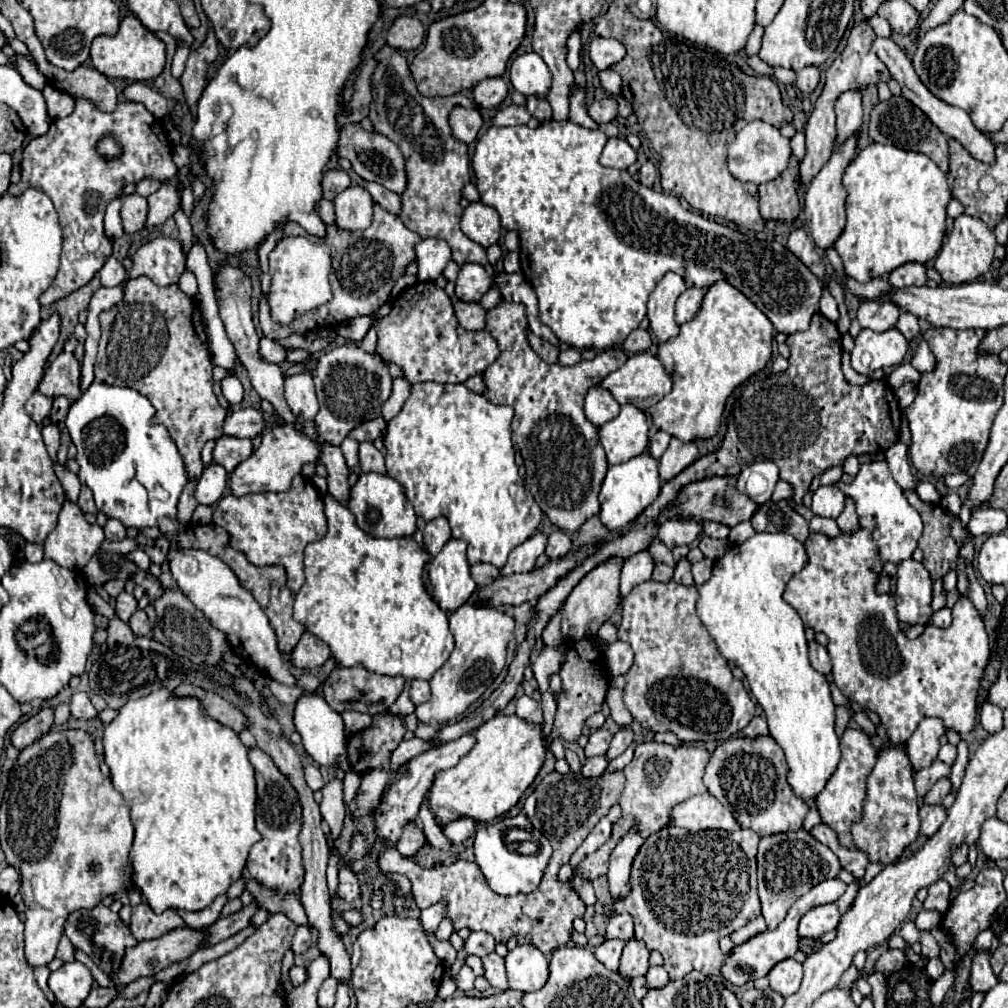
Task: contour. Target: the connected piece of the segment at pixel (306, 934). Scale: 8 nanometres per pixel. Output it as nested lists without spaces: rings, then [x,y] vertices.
[[[297,927],[291,951],[295,955],[301,955],[301,953],[305,953],[309,949],[309,945],[311,945],[311,929],[309,927]]]

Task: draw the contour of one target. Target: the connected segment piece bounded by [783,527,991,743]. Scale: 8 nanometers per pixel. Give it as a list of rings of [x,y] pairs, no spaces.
[[[859,527],[853,533],[841,533],[837,537],[811,531],[809,539],[805,541],[805,549],[807,565],[787,583],[783,599],[799,613],[805,627],[827,635],[826,648],[833,661],[833,673],[843,671],[843,677],[833,677],[839,691],[859,705],[879,713],[879,719],[887,729],[887,737],[897,739],[897,743],[909,739],[923,717],[941,717],[945,727],[951,727],[961,735],[971,733],[979,725],[977,691],[991,653],[983,619],[973,603],[965,597],[957,599],[949,629],[937,629],[930,623],[918,638],[909,641],[899,629],[895,595],[877,593],[883,561],[879,561],[879,549],[875,549],[867,529]]]

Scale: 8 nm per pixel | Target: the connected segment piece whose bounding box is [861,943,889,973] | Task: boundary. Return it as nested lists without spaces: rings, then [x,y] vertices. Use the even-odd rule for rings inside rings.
[[[884,943],[883,945],[877,945],[871,949],[869,949],[867,953],[867,961],[865,963],[865,966],[861,971],[863,973],[871,973],[873,971],[873,967],[877,961],[877,959],[888,949],[887,943]]]

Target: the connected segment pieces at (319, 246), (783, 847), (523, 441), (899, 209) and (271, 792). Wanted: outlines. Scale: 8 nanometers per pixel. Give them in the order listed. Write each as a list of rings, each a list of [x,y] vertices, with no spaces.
[[[287,237],[281,239],[269,255],[271,269],[271,289],[269,289],[269,307],[271,317],[283,325],[291,323],[295,317],[303,315],[305,309],[315,309],[321,303],[331,301],[331,247],[323,241],[311,237]]]
[[[799,829],[793,833],[777,833],[769,837],[761,837],[759,853],[757,853],[757,883],[759,883],[759,901],[761,915],[767,921],[769,929],[775,929],[789,907],[819,881],[833,879],[839,873],[841,865],[837,855],[811,837],[809,831]]]
[[[503,301],[487,311],[485,331],[499,343],[501,355],[483,373],[483,383],[487,385],[483,395],[491,403],[505,403],[515,409],[511,429],[527,469],[525,487],[553,525],[575,533],[587,519],[599,513],[597,493],[607,471],[605,455],[599,465],[593,459],[599,435],[597,427],[583,413],[583,399],[595,383],[617,371],[627,361],[627,355],[623,349],[607,349],[597,353],[593,361],[579,361],[571,367],[549,365],[539,359],[527,341],[525,305],[513,301]]]
[[[871,143],[861,149],[855,161],[843,175],[847,187],[847,223],[843,233],[835,241],[835,251],[843,261],[845,275],[855,281],[871,281],[871,277],[887,277],[893,269],[905,263],[927,263],[941,249],[945,237],[945,207],[951,199],[947,177],[943,171],[921,153],[909,153],[895,145]]]
[[[251,749],[249,761],[253,763],[257,777],[257,829],[263,835],[263,839],[251,847],[251,853],[247,857],[247,871],[267,889],[299,895],[299,885],[303,883],[299,829],[303,825],[303,817],[297,791],[291,787],[287,777],[283,777],[283,773],[275,767],[271,757],[261,749]]]

